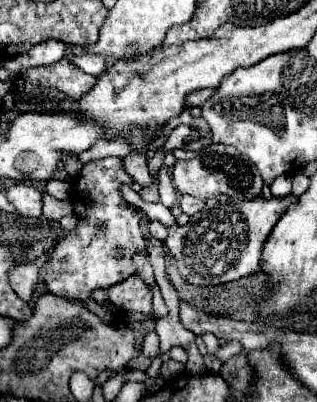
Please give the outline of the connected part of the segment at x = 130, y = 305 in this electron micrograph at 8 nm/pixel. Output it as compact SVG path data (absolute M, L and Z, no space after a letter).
M136 274L120 284L109 287L108 290L97 288L93 291L92 297L98 303L112 304L117 309L134 310L146 315L152 312L152 291Z

